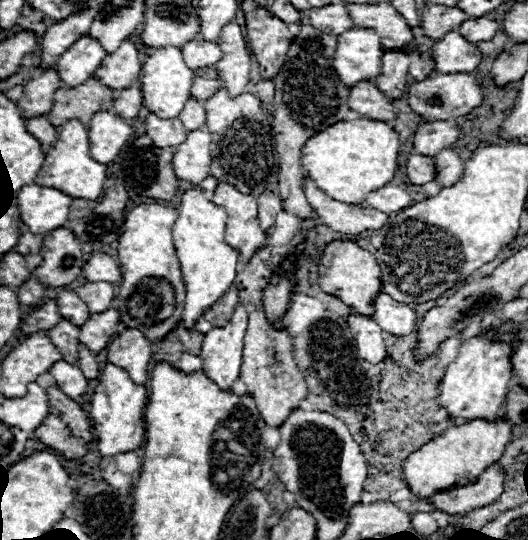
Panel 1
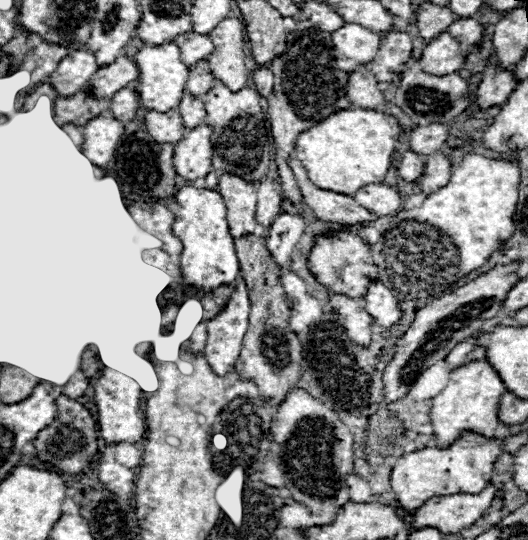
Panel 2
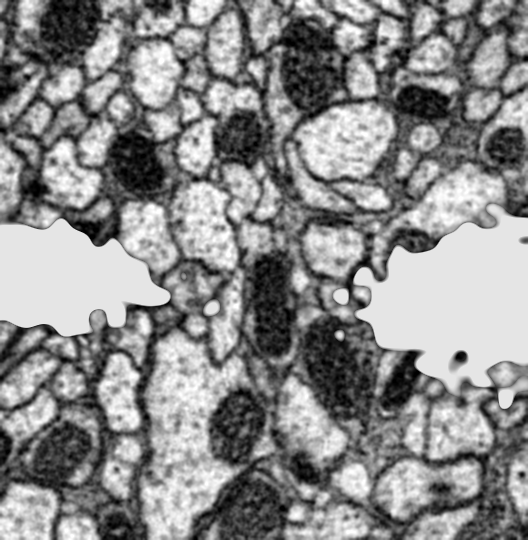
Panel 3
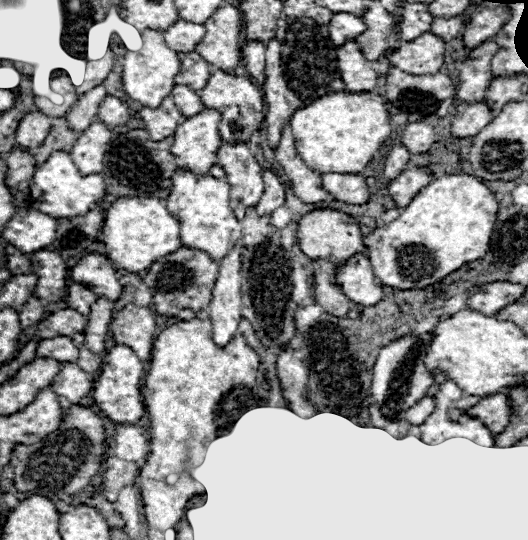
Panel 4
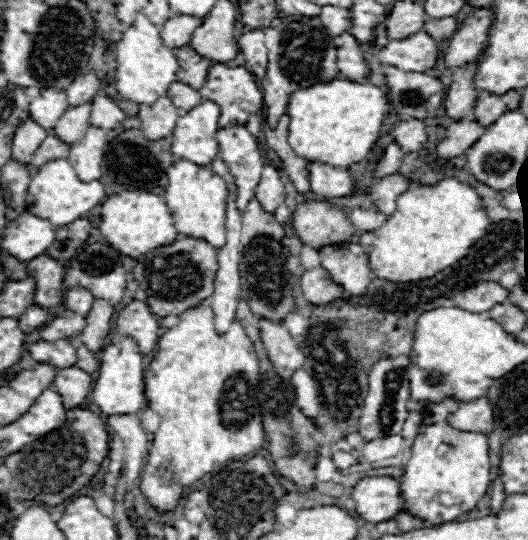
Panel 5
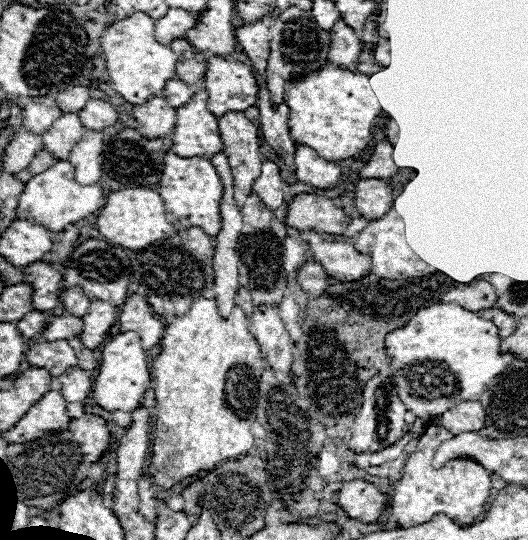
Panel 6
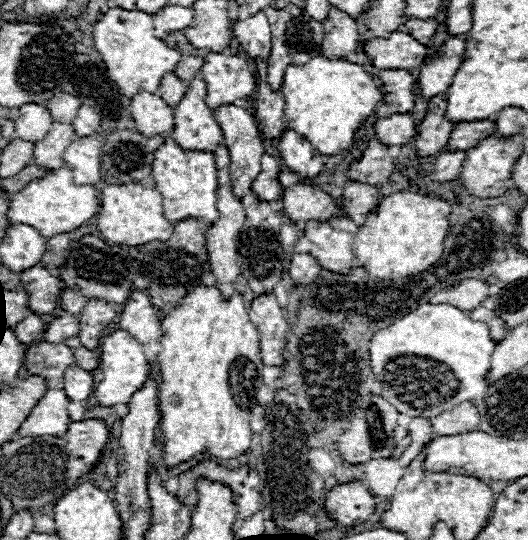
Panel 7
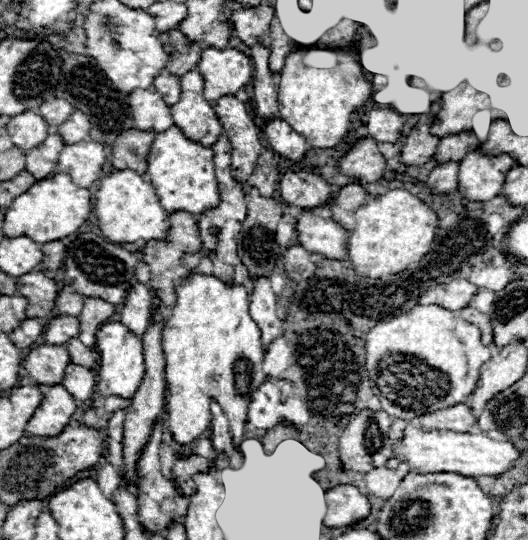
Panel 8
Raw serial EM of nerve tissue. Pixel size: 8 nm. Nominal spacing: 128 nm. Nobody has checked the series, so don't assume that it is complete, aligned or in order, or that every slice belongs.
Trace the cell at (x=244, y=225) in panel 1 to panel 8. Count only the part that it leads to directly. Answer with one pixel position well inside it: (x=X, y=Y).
(x=236, y=121)

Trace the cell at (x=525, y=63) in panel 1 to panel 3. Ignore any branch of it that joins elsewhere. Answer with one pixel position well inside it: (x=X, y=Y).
(x=480, y=105)

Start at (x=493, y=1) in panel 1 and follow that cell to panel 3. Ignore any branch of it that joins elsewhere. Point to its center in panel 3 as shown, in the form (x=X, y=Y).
(x=462, y=0)

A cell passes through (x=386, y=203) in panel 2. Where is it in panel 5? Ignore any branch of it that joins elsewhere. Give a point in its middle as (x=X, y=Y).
(x=329, y=182)

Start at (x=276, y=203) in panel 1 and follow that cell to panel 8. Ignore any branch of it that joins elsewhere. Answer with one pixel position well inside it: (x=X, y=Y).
(x=266, y=178)

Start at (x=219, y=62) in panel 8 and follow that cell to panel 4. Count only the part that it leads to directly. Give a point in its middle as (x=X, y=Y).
(x=243, y=109)

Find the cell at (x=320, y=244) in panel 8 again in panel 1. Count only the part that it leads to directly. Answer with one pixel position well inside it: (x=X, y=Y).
(x=396, y=319)

